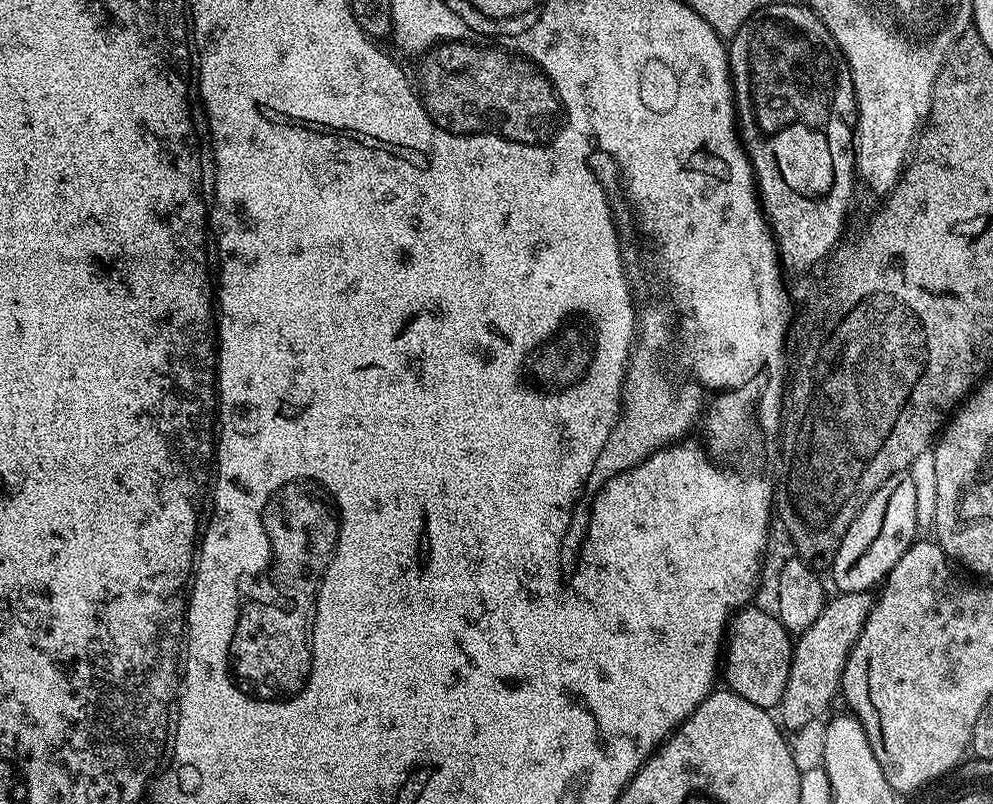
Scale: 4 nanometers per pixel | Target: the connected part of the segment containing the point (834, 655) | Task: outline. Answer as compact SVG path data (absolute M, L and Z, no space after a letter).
M872 592L836 594L825 603L822 614L806 631L795 637L792 645L790 678L778 705L778 714L783 727L795 732L818 718L825 717L836 694L841 691L840 679L858 634L870 614L874 603Z

